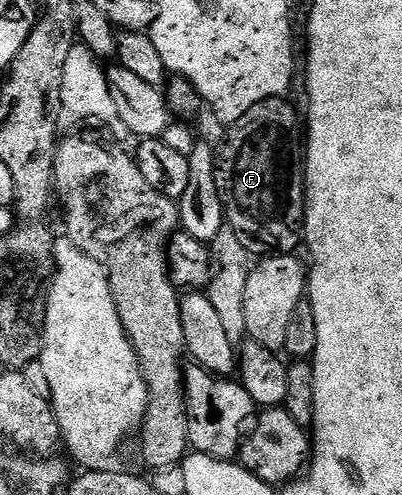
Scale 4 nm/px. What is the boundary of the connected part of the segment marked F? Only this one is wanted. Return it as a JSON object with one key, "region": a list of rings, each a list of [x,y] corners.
{"region":[[[285,97],[269,98],[268,100],[260,100],[260,104],[252,104],[252,108],[248,108],[248,112],[244,112],[244,116],[240,116],[240,120],[236,120],[225,131],[226,139],[219,145],[216,150],[214,159],[214,175],[216,176],[216,188],[218,189],[218,199],[222,201],[222,212],[225,221],[228,223],[229,229],[237,234],[240,244],[244,244],[244,248],[250,250],[254,256],[273,256],[275,254],[294,254],[297,246],[300,246],[300,231],[304,226],[306,217],[306,196],[304,193],[304,174],[300,169],[300,155],[304,150],[304,134],[300,129],[298,131],[298,114],[294,111],[294,106]]]}

